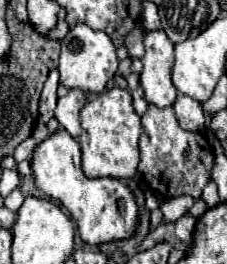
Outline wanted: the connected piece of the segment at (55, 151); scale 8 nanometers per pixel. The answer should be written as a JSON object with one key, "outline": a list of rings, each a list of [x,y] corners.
{"outline":[[[58,128],[34,148],[30,166],[36,186],[70,212],[78,226],[78,234],[86,244],[98,246],[102,242],[122,240],[134,234],[138,224],[138,206],[130,188],[116,178],[86,178],[80,166],[80,146],[64,128]]]}

